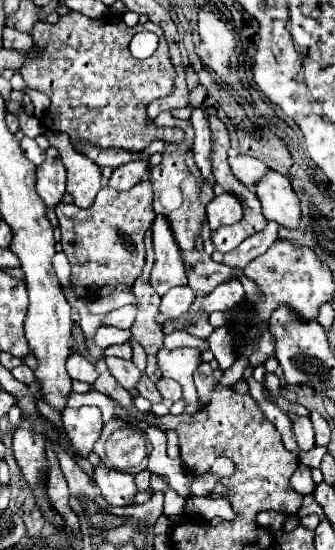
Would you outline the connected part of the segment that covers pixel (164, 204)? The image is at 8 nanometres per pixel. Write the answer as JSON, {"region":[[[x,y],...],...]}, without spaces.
{"region":[[[161,113],[153,123],[157,127],[179,127],[179,129],[185,131],[183,143],[167,143],[167,141],[163,141],[163,145],[165,145],[163,161],[151,169],[149,181],[153,185],[153,211],[157,215],[167,217],[167,221],[171,225],[171,231],[173,231],[173,237],[175,237],[175,241],[177,241],[177,245],[181,249],[195,249],[193,243],[195,243],[195,237],[201,233],[201,227],[203,227],[205,205],[207,205],[207,201],[211,197],[215,197],[215,193],[207,183],[205,183],[203,191],[197,189],[197,181],[191,175],[191,171],[187,169],[187,165],[185,165],[185,153],[193,145],[191,123],[175,119],[171,113]]]}

